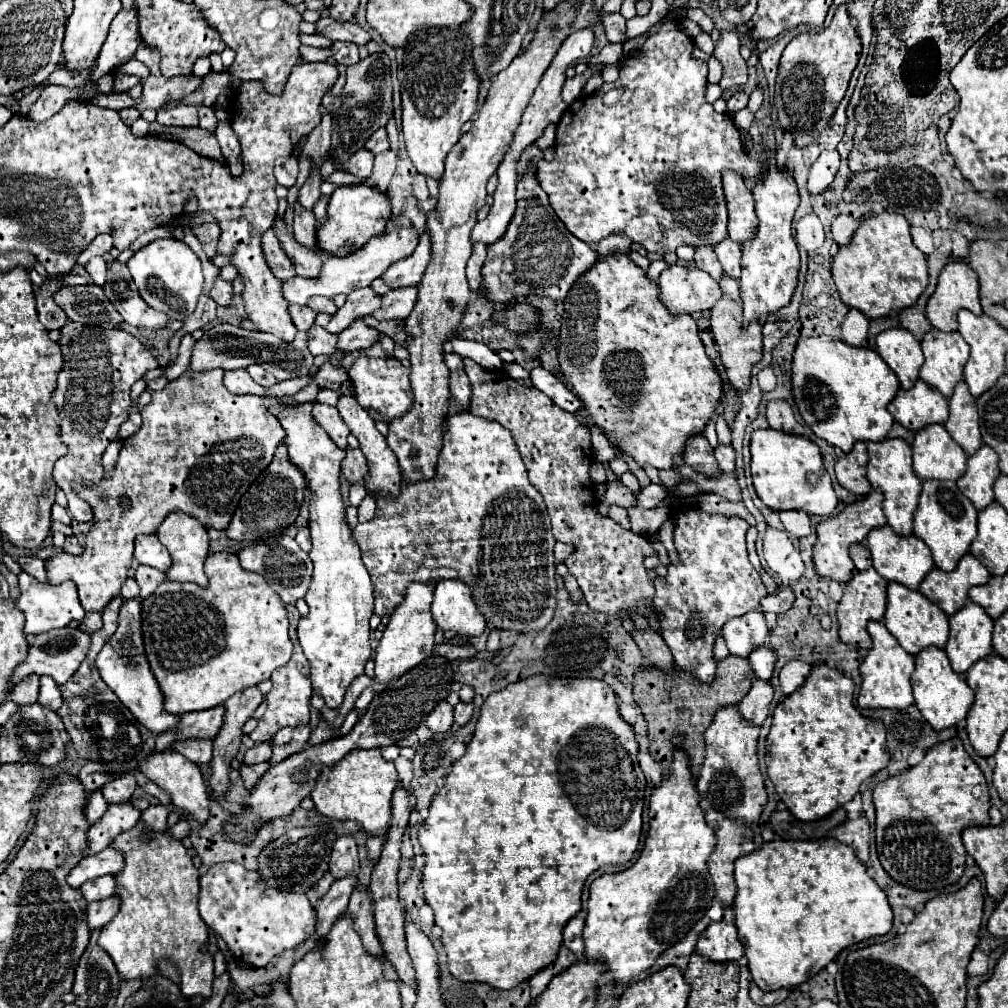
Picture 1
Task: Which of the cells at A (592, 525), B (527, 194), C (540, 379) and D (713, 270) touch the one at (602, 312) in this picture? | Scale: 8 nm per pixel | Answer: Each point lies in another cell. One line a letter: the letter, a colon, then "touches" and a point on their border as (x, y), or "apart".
A: touches (580, 422)
B: touches (580, 276)
C: touches (575, 396)
D: apart

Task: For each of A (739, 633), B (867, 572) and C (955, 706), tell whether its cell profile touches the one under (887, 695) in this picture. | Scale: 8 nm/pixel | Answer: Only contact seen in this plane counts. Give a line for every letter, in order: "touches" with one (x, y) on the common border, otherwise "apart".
A: apart
B: touches (869, 633)
C: touches (910, 680)

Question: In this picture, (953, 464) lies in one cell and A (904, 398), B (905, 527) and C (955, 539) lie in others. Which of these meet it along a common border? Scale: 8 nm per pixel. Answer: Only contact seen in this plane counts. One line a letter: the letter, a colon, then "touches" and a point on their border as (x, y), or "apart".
A: touches (930, 424)
B: touches (912, 464)
C: touches (940, 479)

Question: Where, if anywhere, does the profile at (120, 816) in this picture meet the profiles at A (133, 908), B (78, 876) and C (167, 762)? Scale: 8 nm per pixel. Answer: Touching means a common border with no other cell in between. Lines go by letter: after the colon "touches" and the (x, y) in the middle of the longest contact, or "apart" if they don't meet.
A: touches (123, 832)
B: touches (99, 851)
C: apart

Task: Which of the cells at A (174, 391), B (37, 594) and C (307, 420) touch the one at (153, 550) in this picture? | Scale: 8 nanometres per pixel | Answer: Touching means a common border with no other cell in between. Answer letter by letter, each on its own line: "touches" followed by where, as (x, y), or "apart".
A: touches (135, 539)
B: apart
C: apart

